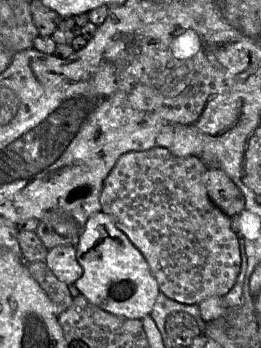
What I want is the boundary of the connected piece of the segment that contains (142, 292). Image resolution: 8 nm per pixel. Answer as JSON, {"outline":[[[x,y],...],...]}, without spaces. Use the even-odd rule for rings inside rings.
{"outline":[[[98,212],[88,218],[81,229],[76,244],[76,256],[83,268],[83,274],[73,285],[89,302],[111,314],[130,319],[142,319],[152,312],[160,293],[158,283],[152,275],[144,256],[116,226],[111,216],[103,212]]]}

